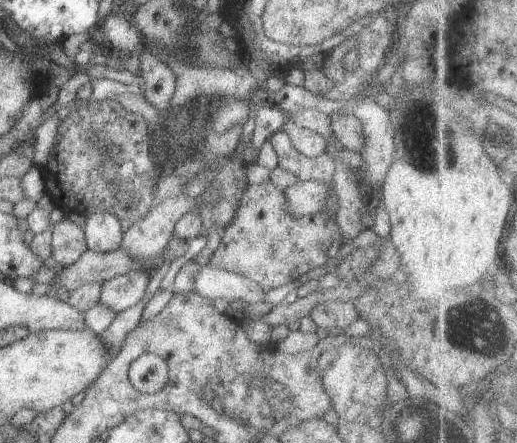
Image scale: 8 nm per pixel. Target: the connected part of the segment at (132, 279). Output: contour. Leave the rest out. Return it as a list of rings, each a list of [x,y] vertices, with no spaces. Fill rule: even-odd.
[[[134,270],[104,281],[100,285],[99,303],[118,313],[136,306],[146,294],[149,273],[148,270]]]

